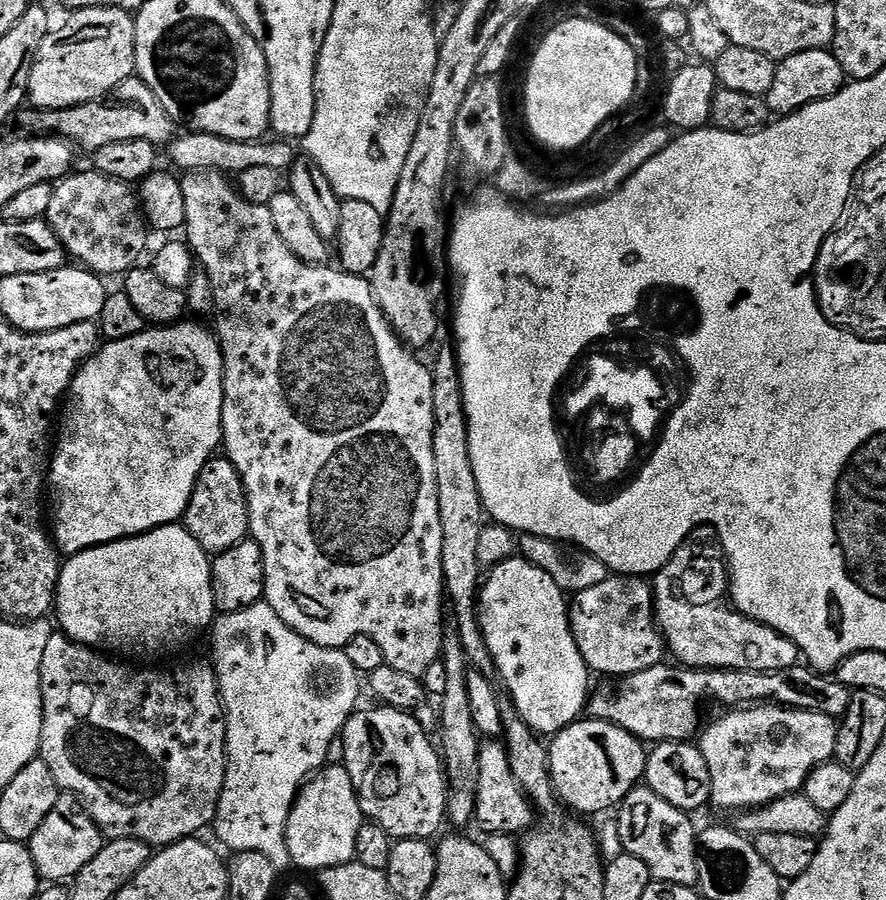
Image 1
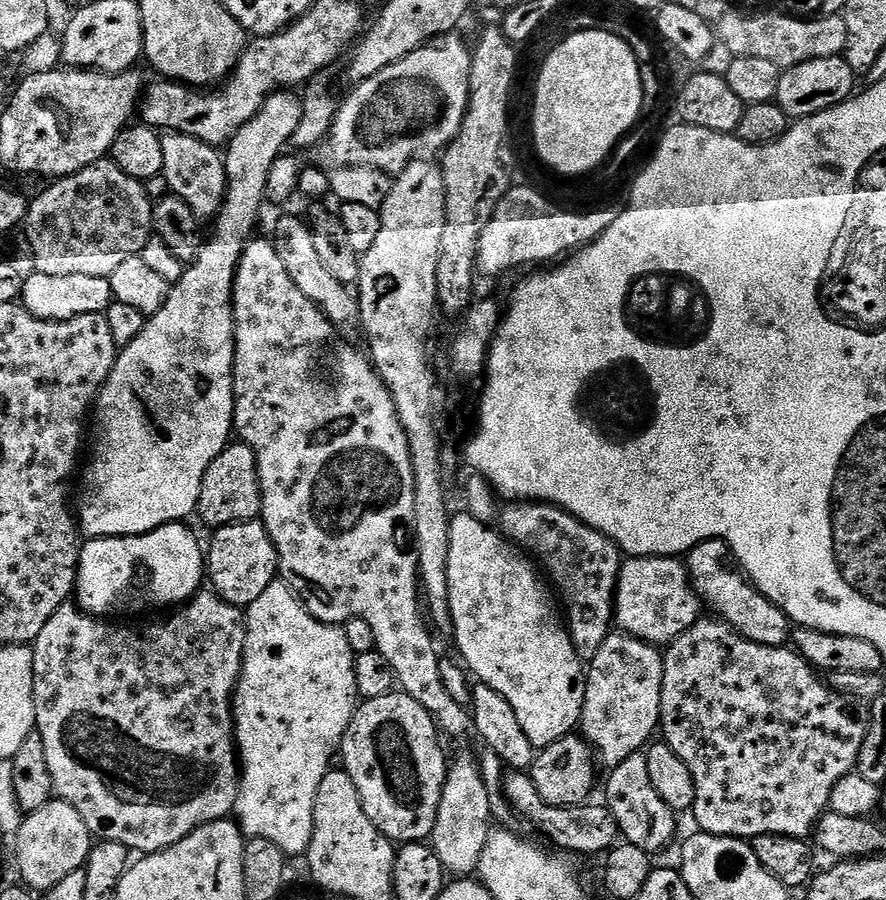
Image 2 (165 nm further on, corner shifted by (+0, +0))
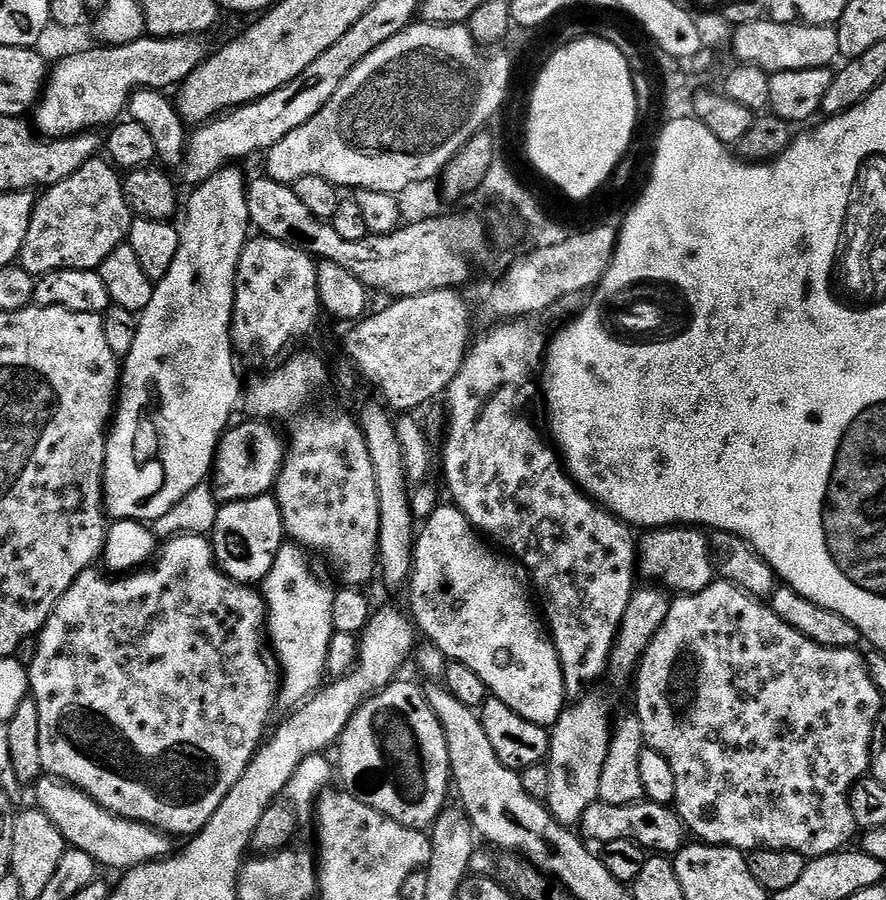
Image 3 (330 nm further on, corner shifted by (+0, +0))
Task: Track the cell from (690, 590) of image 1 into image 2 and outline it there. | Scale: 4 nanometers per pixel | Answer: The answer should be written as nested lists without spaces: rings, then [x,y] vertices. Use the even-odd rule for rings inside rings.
[[[707,543],[697,544],[686,556],[692,584],[695,586],[701,601],[707,607],[709,604],[716,611],[713,613],[725,624],[735,628],[746,638],[750,638],[752,642],[758,642],[764,646],[785,647],[794,631],[794,625],[787,614],[776,606],[770,598],[766,598],[760,593],[747,576],[739,571],[736,573],[724,568],[723,562],[716,560],[715,554],[708,548],[711,547]]]

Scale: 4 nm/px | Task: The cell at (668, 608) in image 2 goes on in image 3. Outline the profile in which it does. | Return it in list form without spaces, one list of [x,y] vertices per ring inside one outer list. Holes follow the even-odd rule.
[[[673,526],[645,531],[638,540],[638,568],[643,575],[645,572],[652,579],[649,581],[659,582],[665,589],[685,596],[706,590],[718,572],[709,537],[696,526]]]

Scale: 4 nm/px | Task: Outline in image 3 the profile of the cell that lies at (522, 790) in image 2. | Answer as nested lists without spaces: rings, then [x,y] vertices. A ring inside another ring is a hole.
[[[598,802],[590,806],[586,814],[582,814],[578,828],[585,841],[597,840],[597,845],[603,846],[618,839],[628,839],[652,854],[675,854],[686,843],[684,821],[676,813],[675,807],[666,804],[641,802],[614,806]]]

